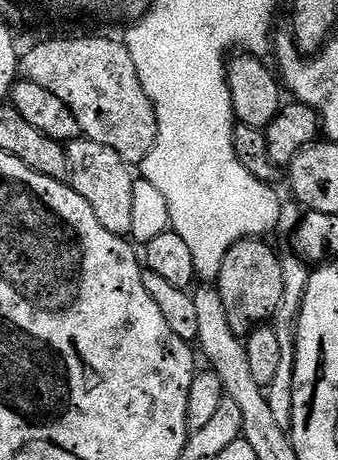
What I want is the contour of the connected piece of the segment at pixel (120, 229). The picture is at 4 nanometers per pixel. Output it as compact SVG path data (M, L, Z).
M86 139L66 142L69 159L69 184L89 207L93 207L93 215L97 215L101 227L105 231L113 231L113 235L127 237L131 231L131 212L133 211L133 183L137 180L132 166L113 151L113 147L105 147L101 143L93 143Z

